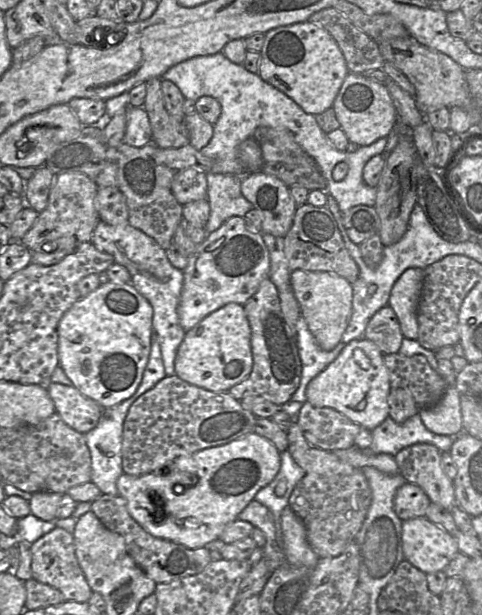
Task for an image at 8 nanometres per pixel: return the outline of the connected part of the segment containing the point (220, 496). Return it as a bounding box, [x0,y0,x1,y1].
[117,432,281,548]

